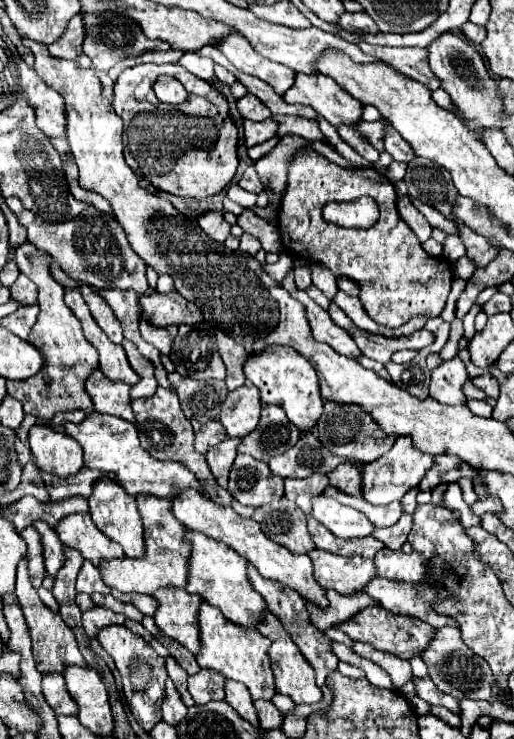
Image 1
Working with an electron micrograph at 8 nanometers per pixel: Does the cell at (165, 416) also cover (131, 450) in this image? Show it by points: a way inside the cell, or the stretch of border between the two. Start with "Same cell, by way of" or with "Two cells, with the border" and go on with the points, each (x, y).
Two cells, with the border (134, 424), (141, 447), (151, 457), (159, 461), (171, 460), (181, 462), (195, 475), (199, 482), (200, 490)

